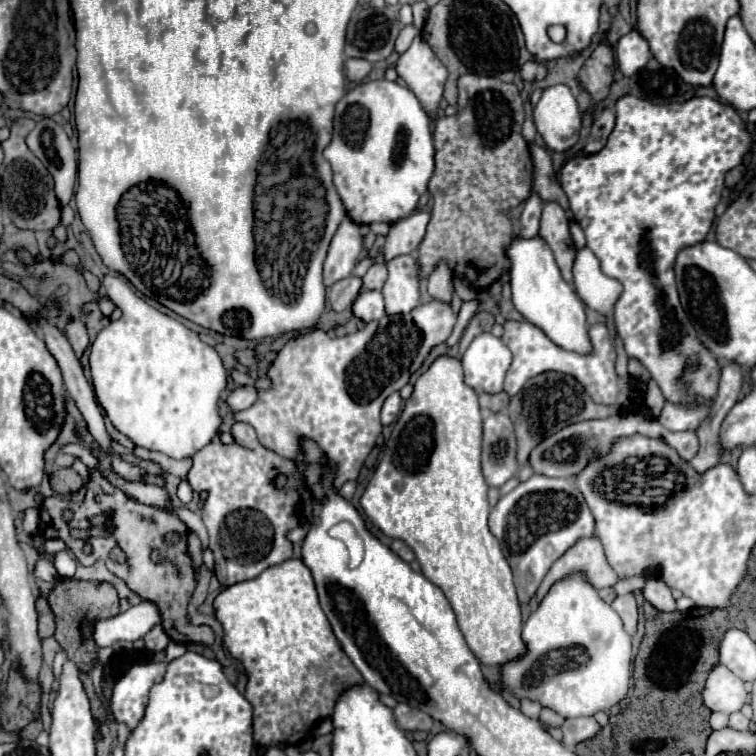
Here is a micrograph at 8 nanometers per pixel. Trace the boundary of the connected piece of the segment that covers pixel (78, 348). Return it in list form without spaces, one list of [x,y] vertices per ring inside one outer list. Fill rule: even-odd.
[[[71,321],[65,329],[65,335],[69,339],[69,343],[73,345],[73,351],[77,357],[81,357],[81,353],[85,351],[85,347],[89,345],[89,335],[87,335],[87,329],[81,321]]]

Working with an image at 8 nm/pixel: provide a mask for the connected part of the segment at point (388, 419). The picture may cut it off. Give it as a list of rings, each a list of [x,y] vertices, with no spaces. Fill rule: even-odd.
[[[391,393],[383,403],[381,423],[383,425],[391,425],[393,421],[397,421],[399,413],[401,413],[401,397],[399,397],[399,393]]]

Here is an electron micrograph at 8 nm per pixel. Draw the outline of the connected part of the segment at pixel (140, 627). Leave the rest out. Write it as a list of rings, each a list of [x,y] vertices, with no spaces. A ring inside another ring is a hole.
[[[148,600],[129,608],[124,613],[106,620],[96,620],[93,625],[93,641],[97,647],[109,647],[115,641],[137,641],[161,622],[156,605]]]

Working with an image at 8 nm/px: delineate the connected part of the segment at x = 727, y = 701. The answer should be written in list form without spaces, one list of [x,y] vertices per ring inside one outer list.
[[[717,665],[707,677],[703,689],[703,701],[711,711],[731,715],[747,703],[747,691],[743,681],[735,673],[731,673],[723,665]]]

